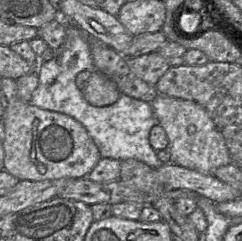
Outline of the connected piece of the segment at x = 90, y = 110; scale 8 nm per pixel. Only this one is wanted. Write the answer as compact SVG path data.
M67 24L64 43L55 50L50 61L38 65L39 83L30 103L41 109L66 114L80 122L97 145L101 158L136 159L155 169L161 167L163 163L149 140L152 127L158 123L151 103L121 94L112 105L92 106L76 86L76 76L84 70L93 70L88 38L77 26Z

